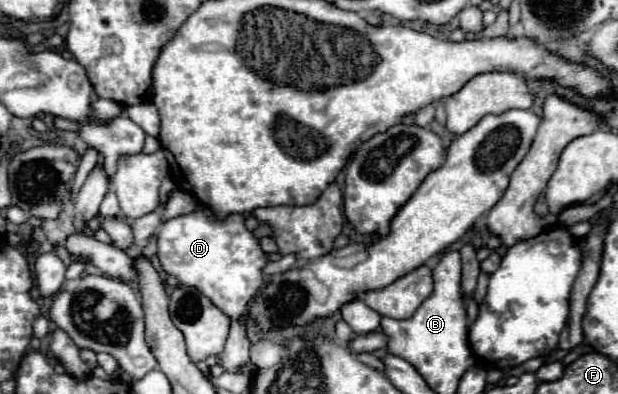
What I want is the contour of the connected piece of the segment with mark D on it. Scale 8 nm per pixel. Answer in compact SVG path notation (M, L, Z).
M197 203L197 209L165 221L157 233L157 257L167 275L177 277L185 287L199 289L231 319L229 337L221 355L227 371L239 373L245 365L245 375L253 377L257 367L249 361L247 329L241 323L241 315L247 311L247 303L263 285L263 267L269 263L267 253L261 249L259 239L245 227L243 215L227 215L211 219L205 213L205 205Z

